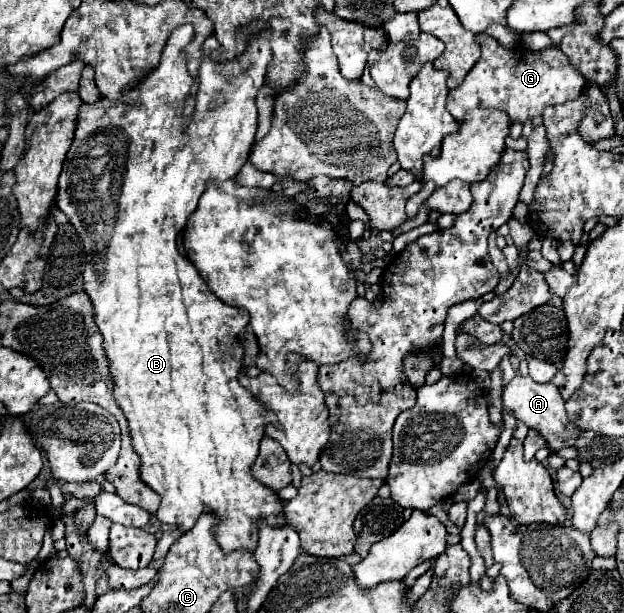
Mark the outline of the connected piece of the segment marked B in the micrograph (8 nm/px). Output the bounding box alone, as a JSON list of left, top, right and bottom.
[58,24,286,554]

